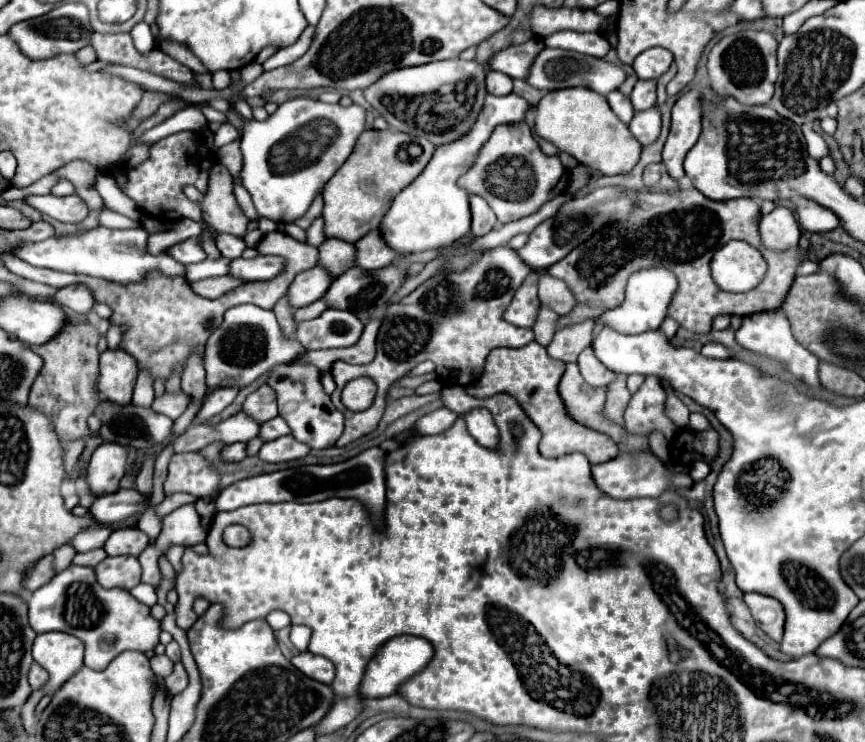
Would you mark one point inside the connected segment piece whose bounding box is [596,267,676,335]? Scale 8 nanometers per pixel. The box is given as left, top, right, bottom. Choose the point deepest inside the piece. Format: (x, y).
(648, 293)

